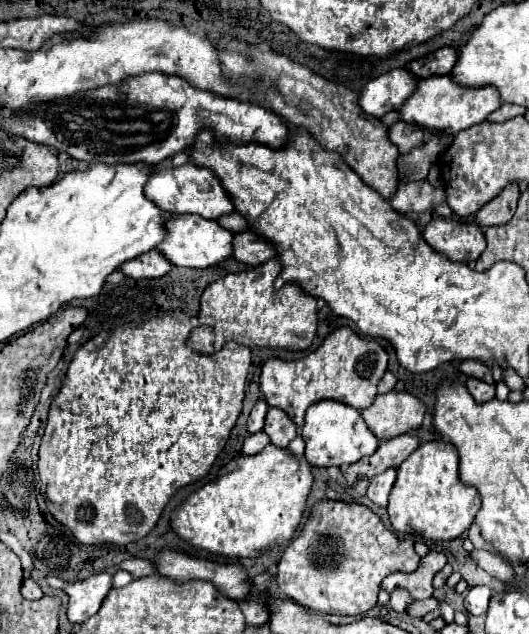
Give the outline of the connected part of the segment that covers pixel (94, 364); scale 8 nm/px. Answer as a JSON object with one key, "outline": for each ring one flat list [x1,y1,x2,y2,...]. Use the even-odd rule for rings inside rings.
{"outline":[[172,310,166,313,142,321,138,325,124,325,110,333,100,333,92,337,88,343,84,343,76,355,70,361,68,373,64,377,60,393,52,399,50,413,48,413,48,425,40,443,38,453,38,475,42,483,42,493,46,497,48,511,54,515,54,519,62,525,66,525,72,535,82,545,98,545,98,543,112,543,112,545,128,545,132,541,142,539,146,533,154,529,154,525,160,519,160,513,164,511,170,497,176,493,178,487,184,487,192,481,202,479,220,451,224,449,226,441,230,439,230,431,238,421,238,415,242,411,244,401,244,387,250,367,250,349,244,345,238,345,234,341,228,341,220,351,212,355,200,355,186,347,186,339,190,333,190,317,182,311]]}

